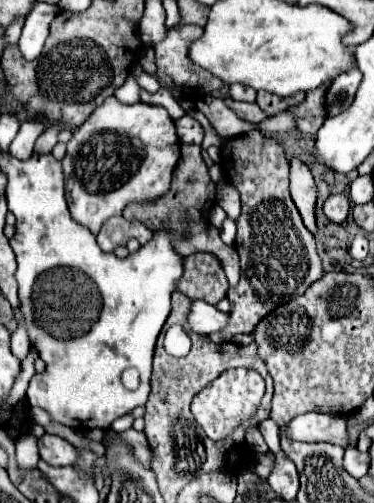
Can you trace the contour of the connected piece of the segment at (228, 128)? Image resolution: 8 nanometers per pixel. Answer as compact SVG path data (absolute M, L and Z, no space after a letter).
M206 95L199 100L196 103L196 109L207 117L217 134L222 138L232 138L258 129L257 124L240 119L232 109L225 105L223 99L211 95Z

